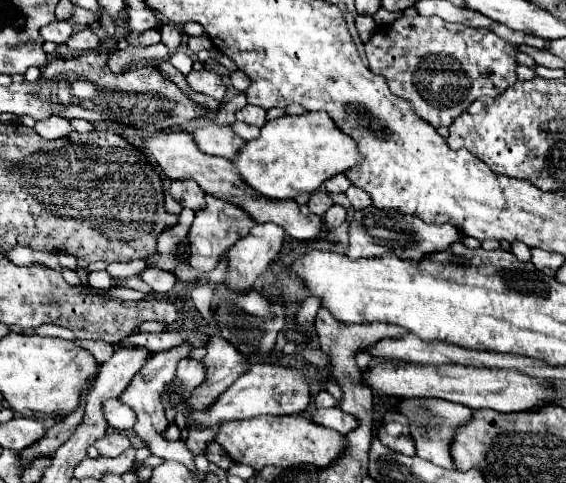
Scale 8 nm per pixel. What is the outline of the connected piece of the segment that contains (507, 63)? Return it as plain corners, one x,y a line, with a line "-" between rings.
399,17
391,25
381,27
373,33
373,37
365,43
365,53
369,61
369,69
377,75
383,75
389,83
389,89
397,97
405,97
411,101
415,113
423,117
427,123
437,127
449,127
475,99
487,95
497,97
511,83
517,81
515,75
515,47
489,29
471,29
465,25
447,23
439,17

